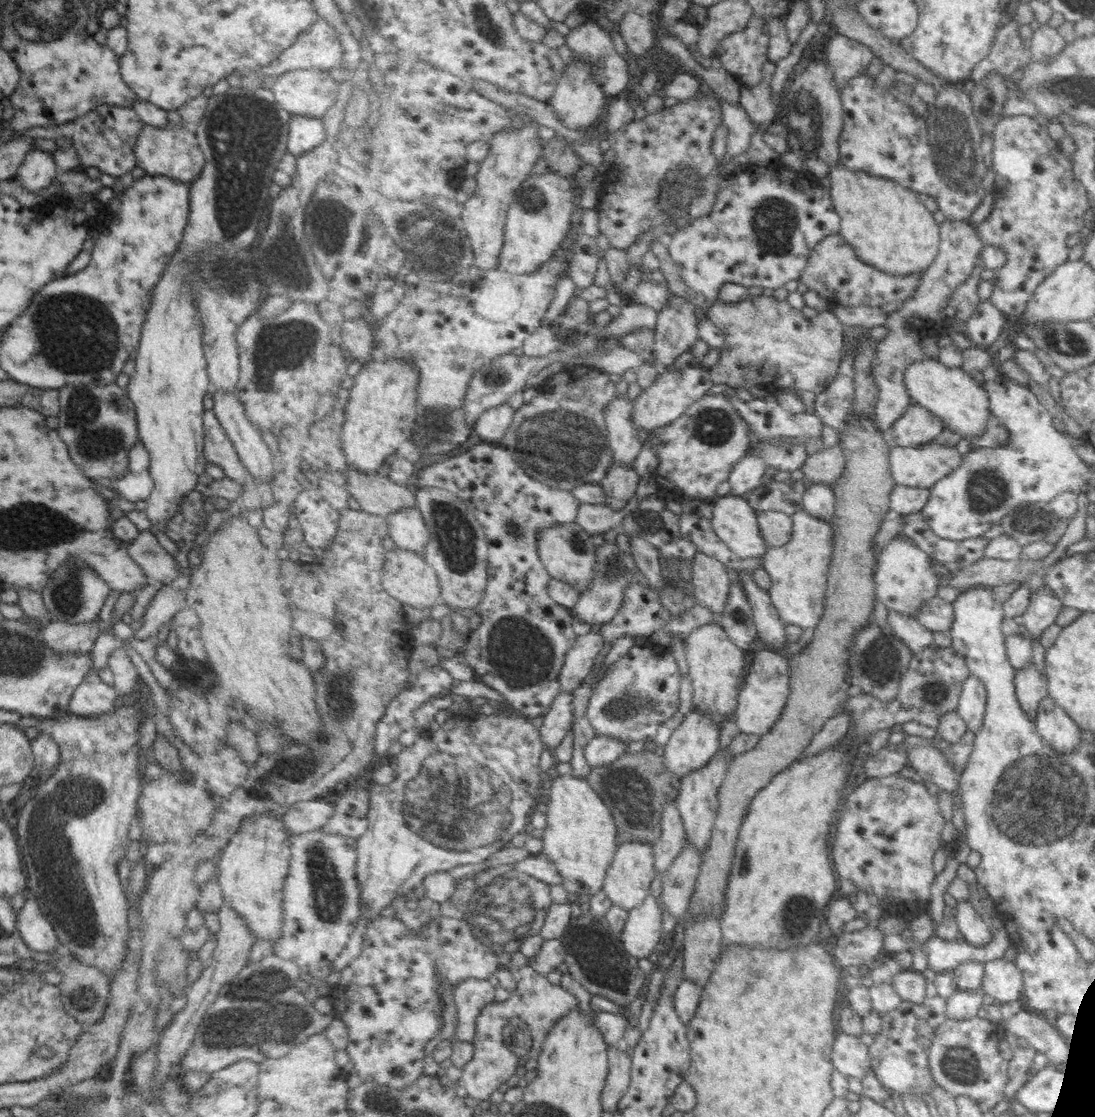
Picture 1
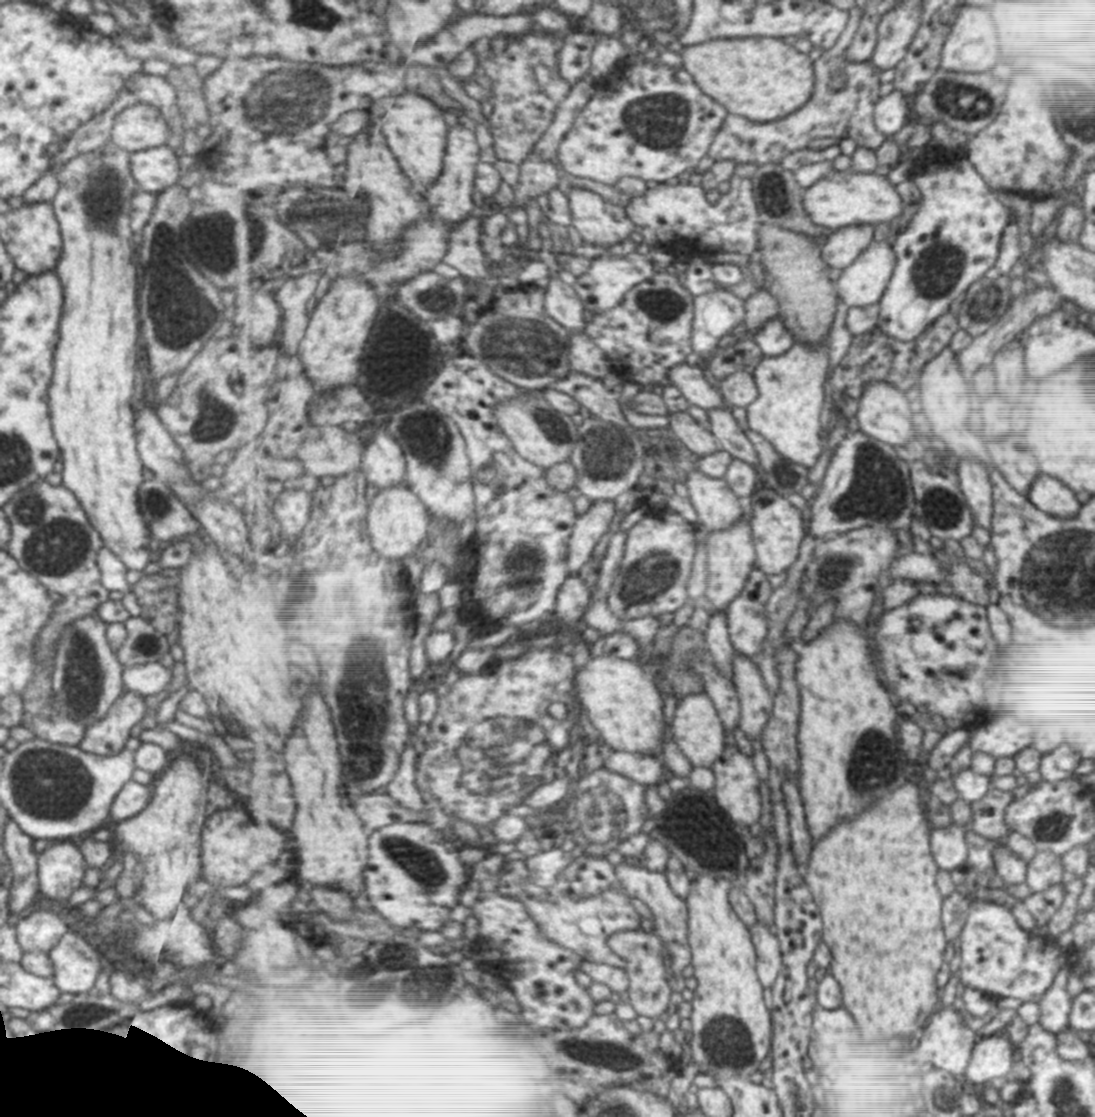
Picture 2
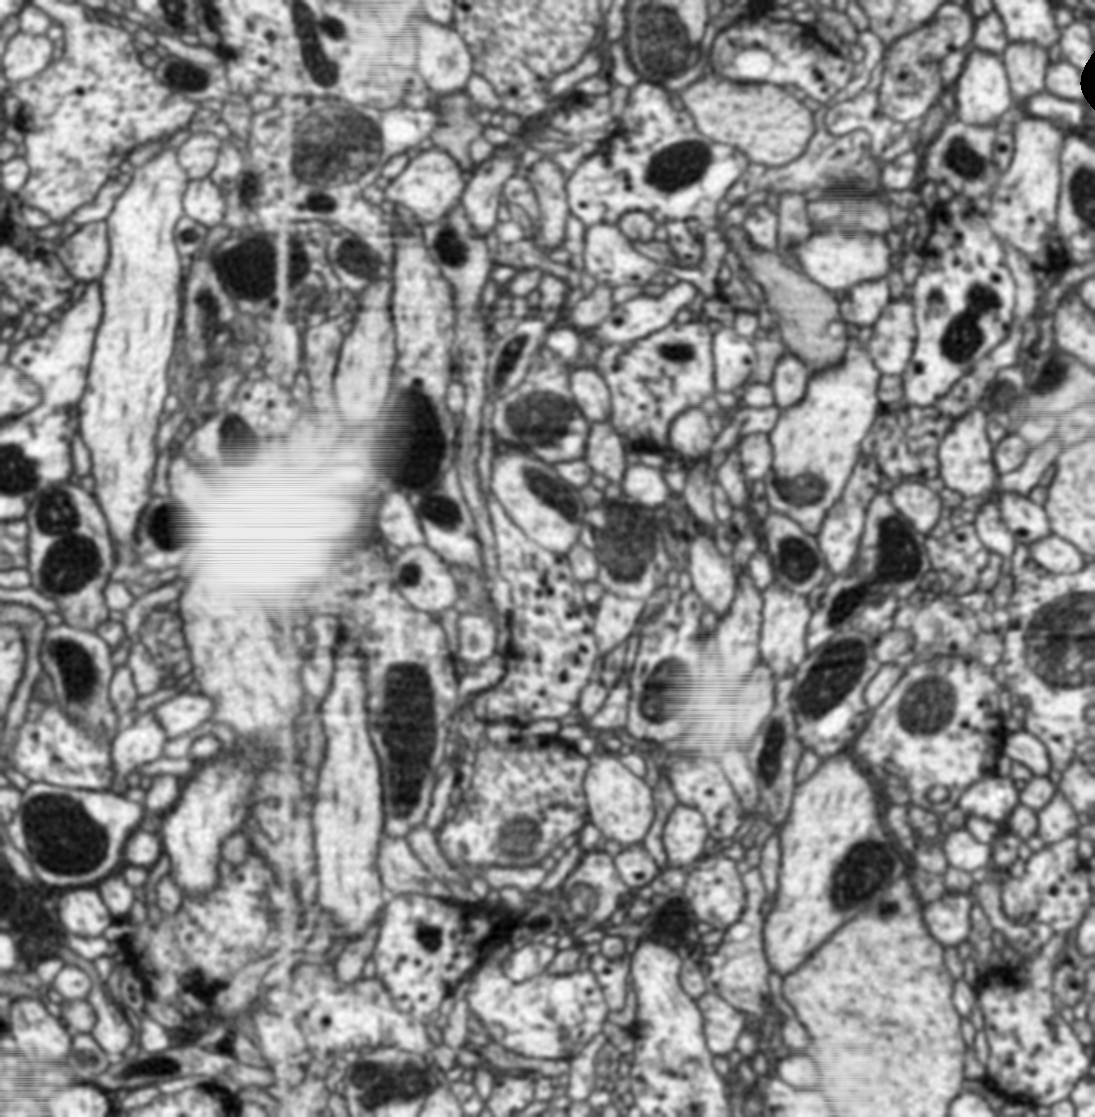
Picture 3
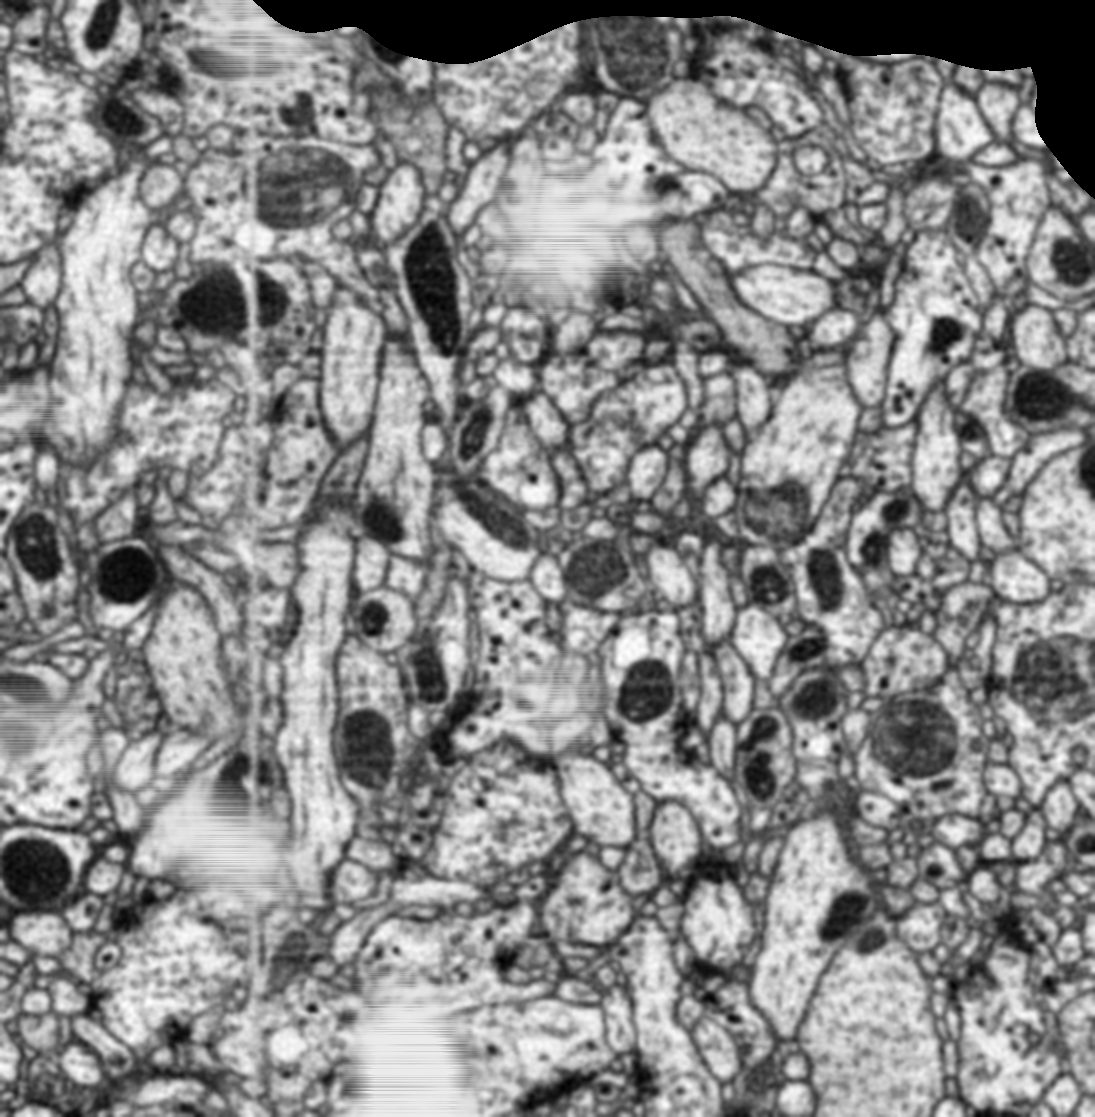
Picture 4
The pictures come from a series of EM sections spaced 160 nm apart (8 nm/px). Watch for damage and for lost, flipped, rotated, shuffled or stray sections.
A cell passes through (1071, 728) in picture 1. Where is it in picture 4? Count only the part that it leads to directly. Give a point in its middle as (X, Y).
(1014, 577)

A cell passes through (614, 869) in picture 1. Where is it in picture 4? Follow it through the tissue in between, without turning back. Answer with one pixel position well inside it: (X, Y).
(677, 840)

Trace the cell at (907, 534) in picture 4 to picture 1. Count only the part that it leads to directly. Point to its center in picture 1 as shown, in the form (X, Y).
(906, 581)

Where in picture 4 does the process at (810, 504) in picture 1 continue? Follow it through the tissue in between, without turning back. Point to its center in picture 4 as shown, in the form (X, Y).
(754, 409)

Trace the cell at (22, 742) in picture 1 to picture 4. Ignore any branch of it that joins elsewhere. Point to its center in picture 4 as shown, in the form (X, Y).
(42, 933)

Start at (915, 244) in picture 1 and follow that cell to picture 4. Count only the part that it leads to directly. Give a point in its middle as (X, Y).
(697, 129)

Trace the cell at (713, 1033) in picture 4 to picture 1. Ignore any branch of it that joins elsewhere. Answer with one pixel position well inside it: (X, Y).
(620, 1079)

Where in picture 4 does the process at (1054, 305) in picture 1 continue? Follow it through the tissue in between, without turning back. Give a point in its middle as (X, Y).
(961, 132)

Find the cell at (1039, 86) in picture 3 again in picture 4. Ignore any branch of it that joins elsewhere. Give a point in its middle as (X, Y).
(1000, 103)

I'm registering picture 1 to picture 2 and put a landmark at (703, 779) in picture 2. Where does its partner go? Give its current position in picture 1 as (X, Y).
(614, 907)

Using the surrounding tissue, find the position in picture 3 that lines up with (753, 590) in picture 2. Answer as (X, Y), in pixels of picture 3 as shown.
(757, 706)

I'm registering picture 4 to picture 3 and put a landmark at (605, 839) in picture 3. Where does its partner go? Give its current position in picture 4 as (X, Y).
(596, 857)

